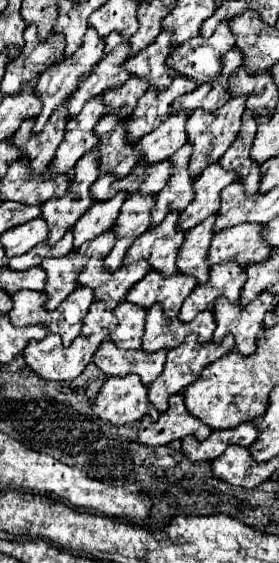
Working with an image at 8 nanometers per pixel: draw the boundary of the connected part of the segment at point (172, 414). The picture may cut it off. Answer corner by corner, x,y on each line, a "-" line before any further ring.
183,395
169,397
169,409
161,413
155,423
149,421
149,417
143,417
137,429
137,441
147,447
167,445
187,435
193,435
197,441
205,441
211,435
211,429
205,423
197,421
193,415
189,415
183,403

